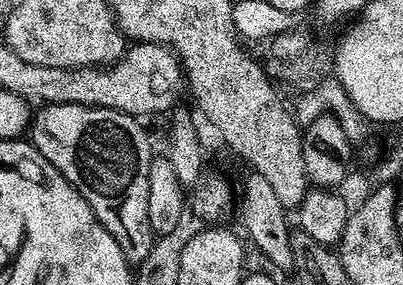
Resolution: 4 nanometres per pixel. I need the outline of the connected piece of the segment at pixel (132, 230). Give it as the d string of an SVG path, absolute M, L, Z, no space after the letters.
M45 105L35 110L30 121L30 143L62 176L86 199L90 211L114 235L118 247L130 263L139 263L150 255L154 234L150 227L150 163L154 156L152 145L137 118L113 109L99 109L89 105Z

